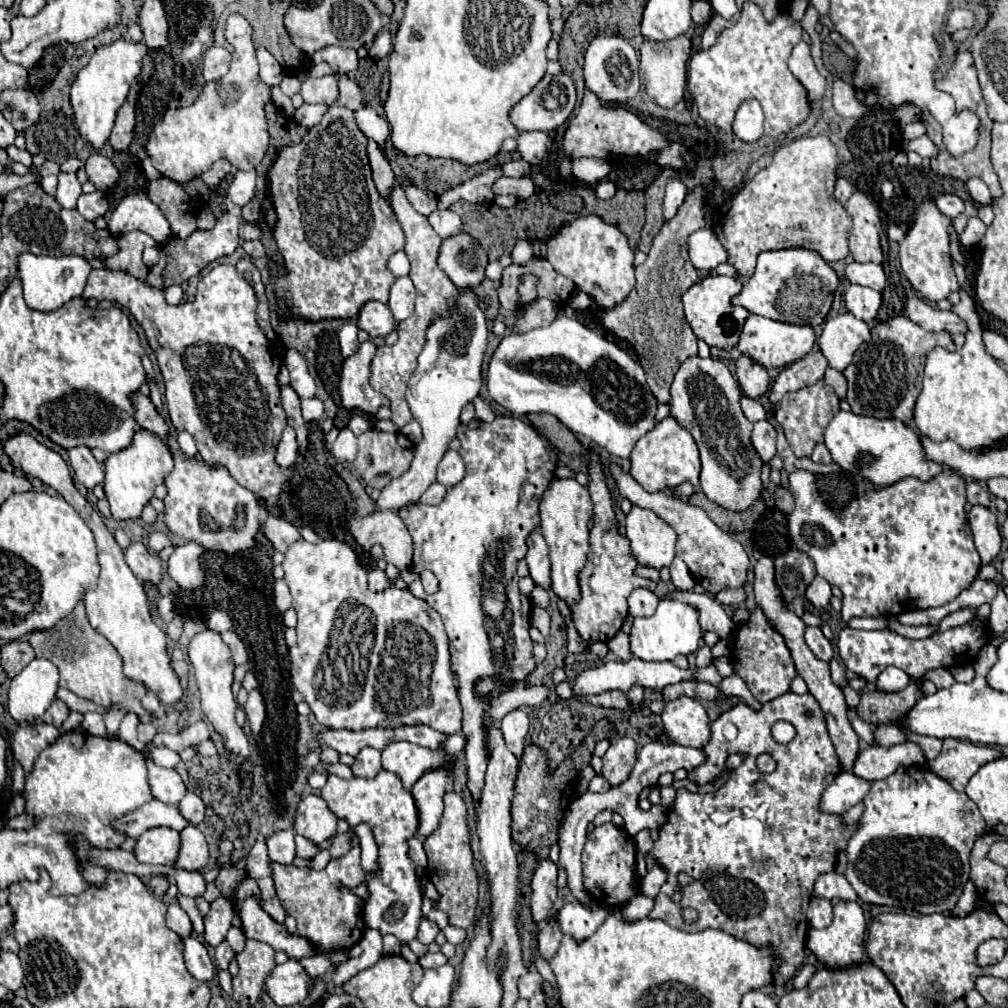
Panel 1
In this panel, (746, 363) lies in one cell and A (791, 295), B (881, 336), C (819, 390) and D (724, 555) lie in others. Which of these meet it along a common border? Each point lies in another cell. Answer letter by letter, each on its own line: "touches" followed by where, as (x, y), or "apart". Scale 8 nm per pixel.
A: apart
B: apart
C: apart
D: apart

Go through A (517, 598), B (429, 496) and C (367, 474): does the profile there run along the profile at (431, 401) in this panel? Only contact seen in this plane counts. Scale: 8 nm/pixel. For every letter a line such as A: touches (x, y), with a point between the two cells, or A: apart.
A: touches (407, 504)
B: touches (425, 489)
C: touches (405, 471)

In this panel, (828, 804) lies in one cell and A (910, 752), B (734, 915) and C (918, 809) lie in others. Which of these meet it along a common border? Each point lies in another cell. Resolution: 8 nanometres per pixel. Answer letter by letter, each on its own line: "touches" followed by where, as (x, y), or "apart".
A: touches (861, 777)
B: touches (822, 794)
C: touches (867, 793)

